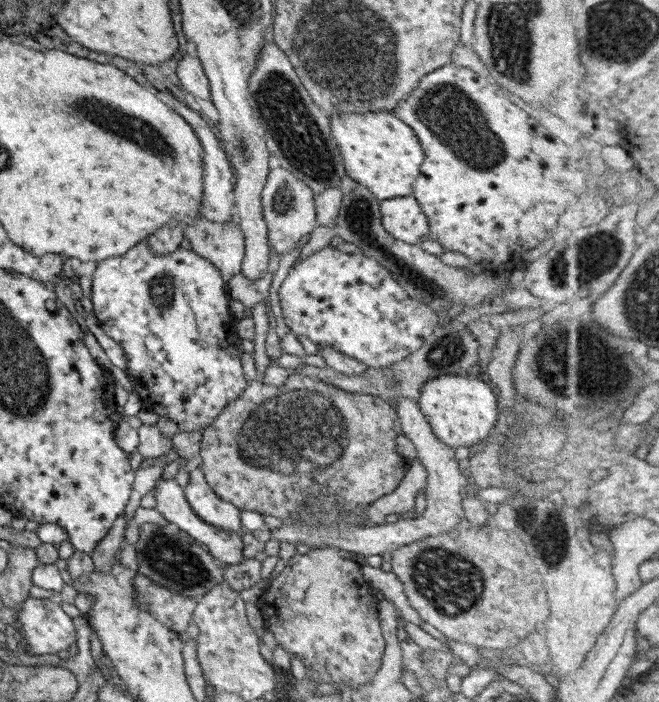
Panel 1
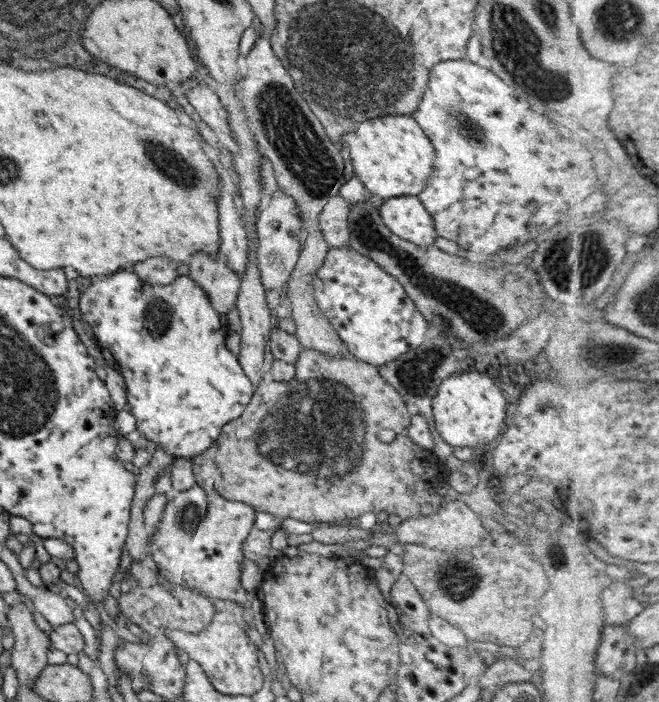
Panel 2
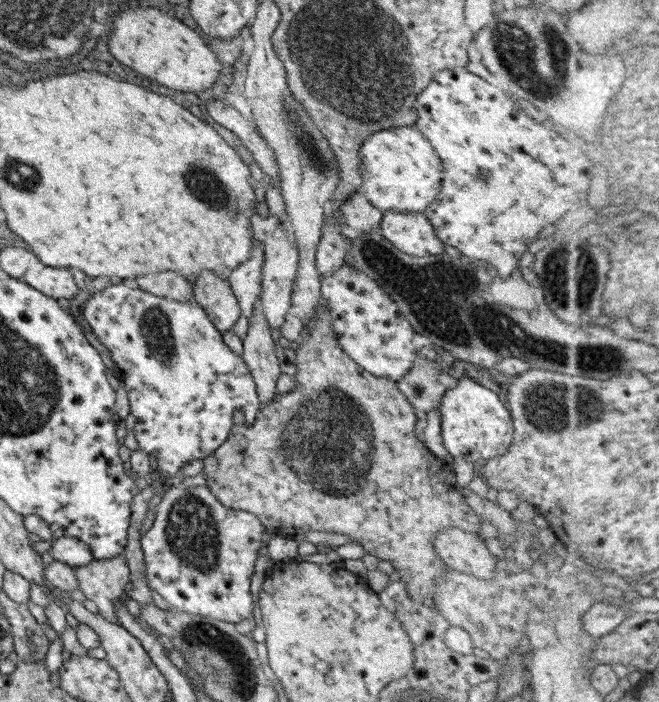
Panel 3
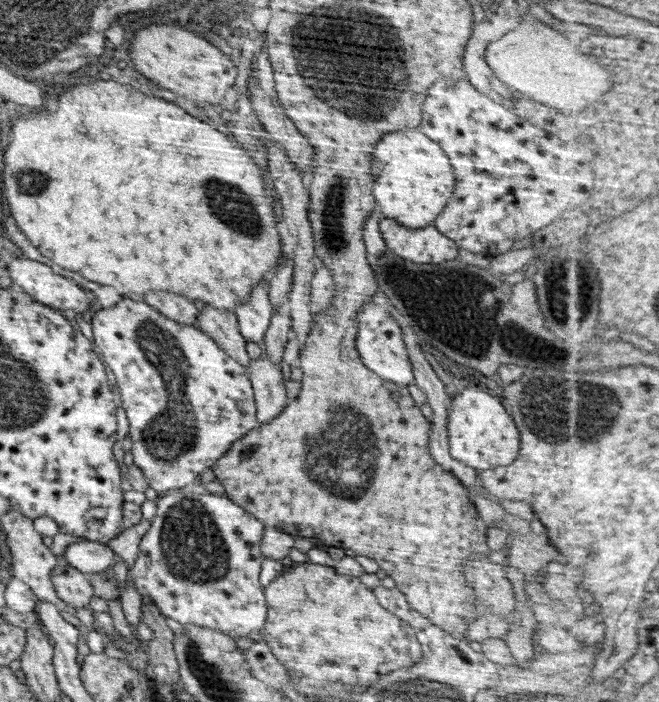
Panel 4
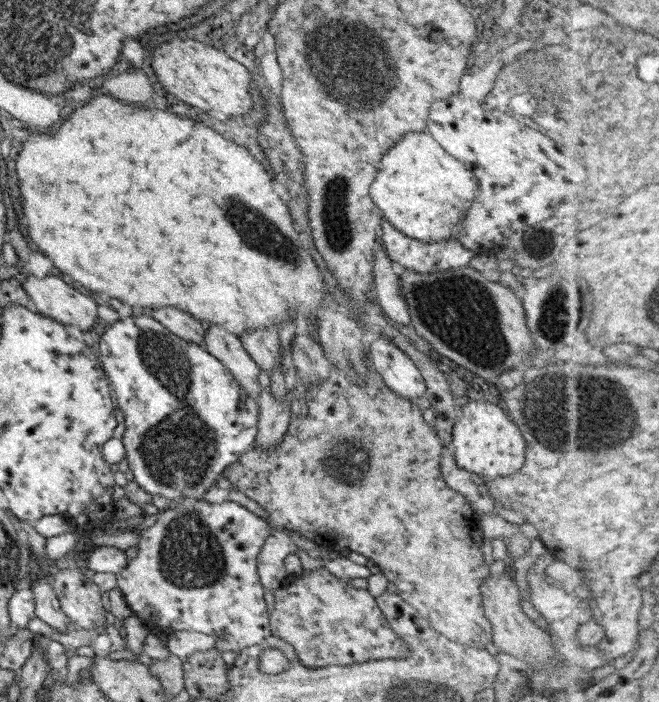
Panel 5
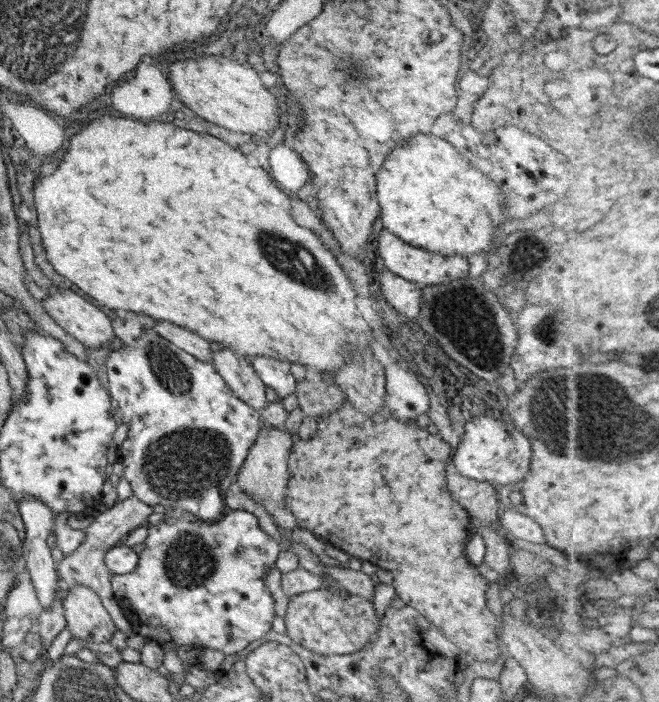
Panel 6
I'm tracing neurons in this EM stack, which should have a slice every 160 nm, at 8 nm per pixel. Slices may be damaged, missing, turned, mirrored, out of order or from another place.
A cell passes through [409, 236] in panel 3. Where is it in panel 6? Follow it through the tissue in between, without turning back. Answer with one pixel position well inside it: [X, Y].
[422, 267]

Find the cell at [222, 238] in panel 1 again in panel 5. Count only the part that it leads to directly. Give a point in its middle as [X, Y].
[226, 347]

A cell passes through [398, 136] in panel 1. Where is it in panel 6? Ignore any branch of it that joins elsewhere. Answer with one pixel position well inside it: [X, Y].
[430, 197]

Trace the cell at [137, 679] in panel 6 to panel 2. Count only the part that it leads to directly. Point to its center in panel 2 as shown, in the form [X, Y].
[64, 684]

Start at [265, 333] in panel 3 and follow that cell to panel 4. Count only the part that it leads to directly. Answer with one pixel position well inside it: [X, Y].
[268, 391]

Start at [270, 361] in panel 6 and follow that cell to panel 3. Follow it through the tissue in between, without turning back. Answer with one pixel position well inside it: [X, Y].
[245, 281]

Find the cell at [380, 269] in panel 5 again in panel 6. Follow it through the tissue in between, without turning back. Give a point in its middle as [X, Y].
[402, 295]

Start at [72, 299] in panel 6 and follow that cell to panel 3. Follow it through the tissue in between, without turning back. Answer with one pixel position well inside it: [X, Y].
[16, 262]

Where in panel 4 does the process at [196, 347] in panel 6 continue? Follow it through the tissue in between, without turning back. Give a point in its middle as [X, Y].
[177, 309]

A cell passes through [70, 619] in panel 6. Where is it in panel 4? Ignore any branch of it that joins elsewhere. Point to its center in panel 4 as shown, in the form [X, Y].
[72, 587]

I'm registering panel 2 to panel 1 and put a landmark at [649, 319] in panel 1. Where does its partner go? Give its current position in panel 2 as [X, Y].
[652, 313]

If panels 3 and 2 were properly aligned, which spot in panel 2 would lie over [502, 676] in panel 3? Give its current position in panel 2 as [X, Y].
[505, 670]

